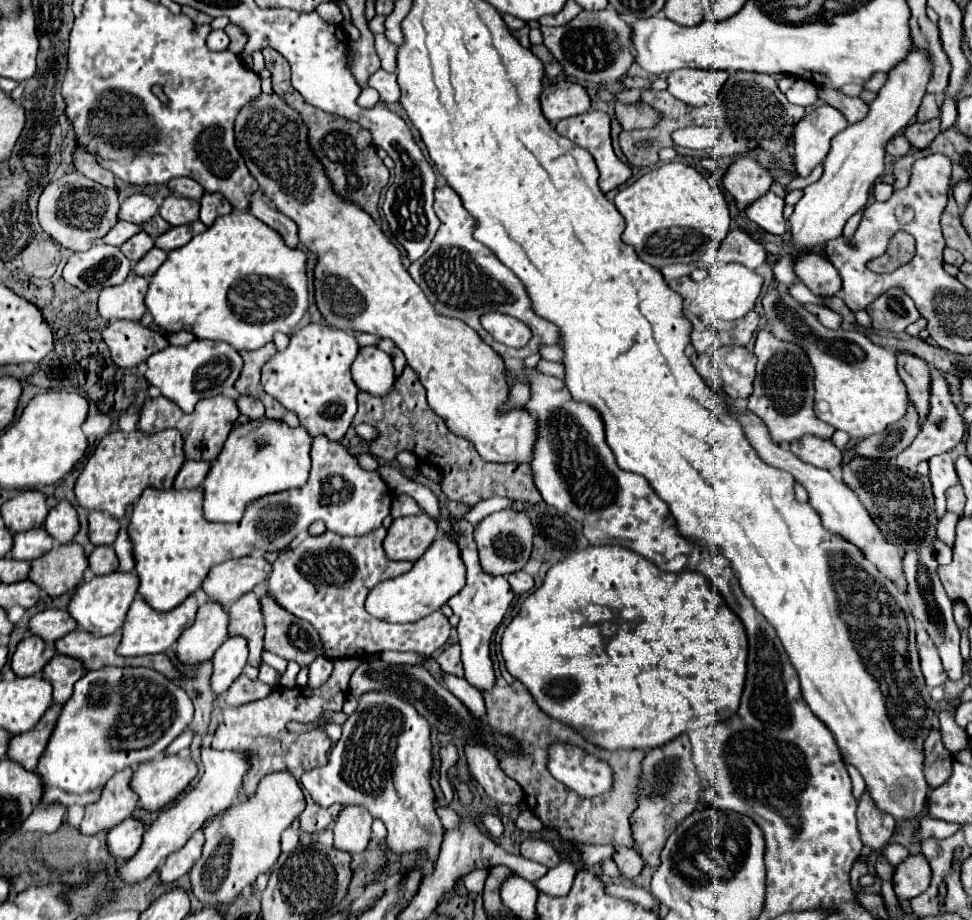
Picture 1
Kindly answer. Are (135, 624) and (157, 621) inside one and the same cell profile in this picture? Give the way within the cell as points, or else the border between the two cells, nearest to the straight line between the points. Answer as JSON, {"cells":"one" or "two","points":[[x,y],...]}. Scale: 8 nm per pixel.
{"cells":"one","points":[[148,627]]}

